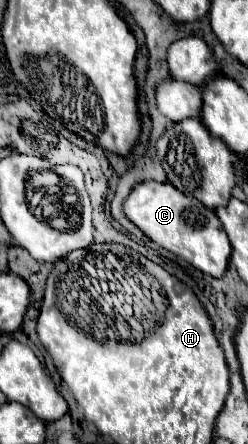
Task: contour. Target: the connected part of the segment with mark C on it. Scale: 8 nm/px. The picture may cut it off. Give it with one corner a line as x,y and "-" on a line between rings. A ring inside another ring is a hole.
149,180
149,182
141,182
139,186
135,186
135,190
131,190
131,194
123,204
123,210
127,218
139,230
143,230
155,244
183,258
193,268
215,278
221,278
225,274
229,266
229,254
231,254
229,238
225,230
221,230
223,226
215,216
215,212
203,206
199,200
181,194
169,182

